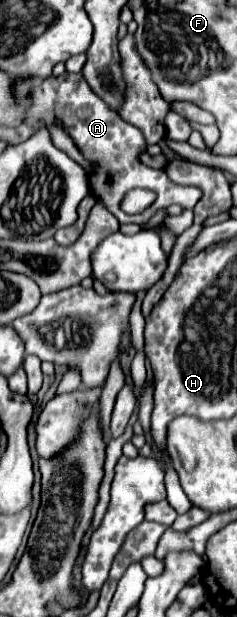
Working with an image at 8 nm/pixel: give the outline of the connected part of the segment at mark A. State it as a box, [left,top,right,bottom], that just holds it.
[27,72,201,224]

